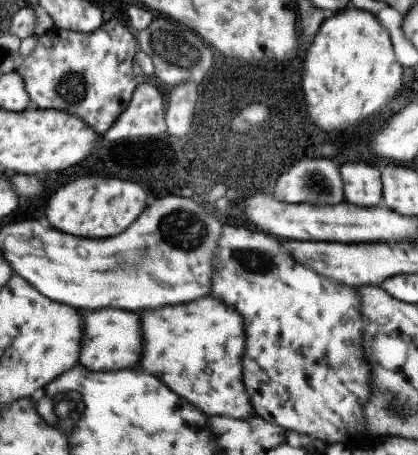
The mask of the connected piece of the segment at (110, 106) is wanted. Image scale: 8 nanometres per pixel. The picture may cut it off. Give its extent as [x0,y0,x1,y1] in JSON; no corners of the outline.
[17,17,140,135]

